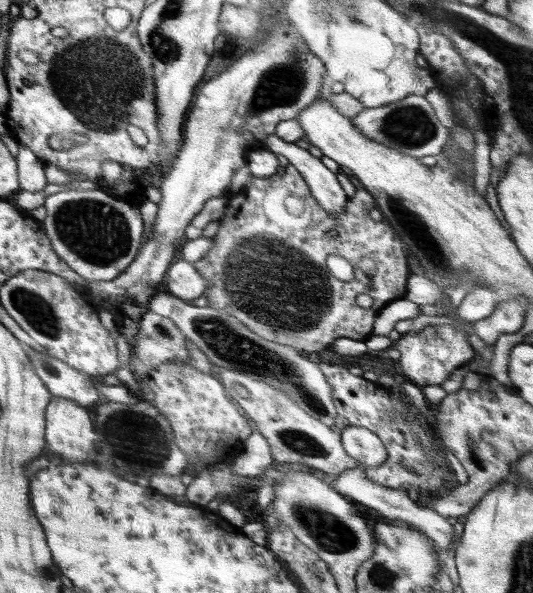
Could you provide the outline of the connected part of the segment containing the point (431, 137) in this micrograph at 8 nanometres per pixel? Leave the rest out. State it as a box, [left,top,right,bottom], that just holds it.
[353,95,451,158]

